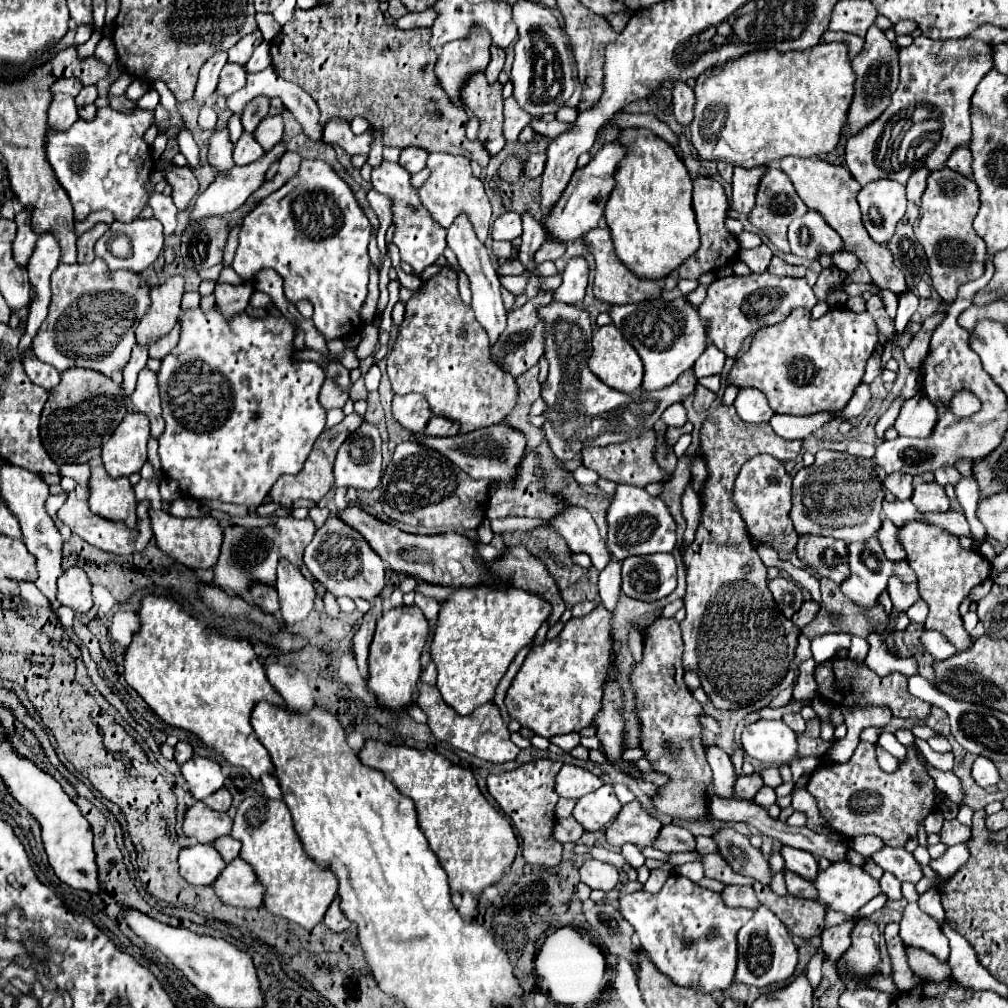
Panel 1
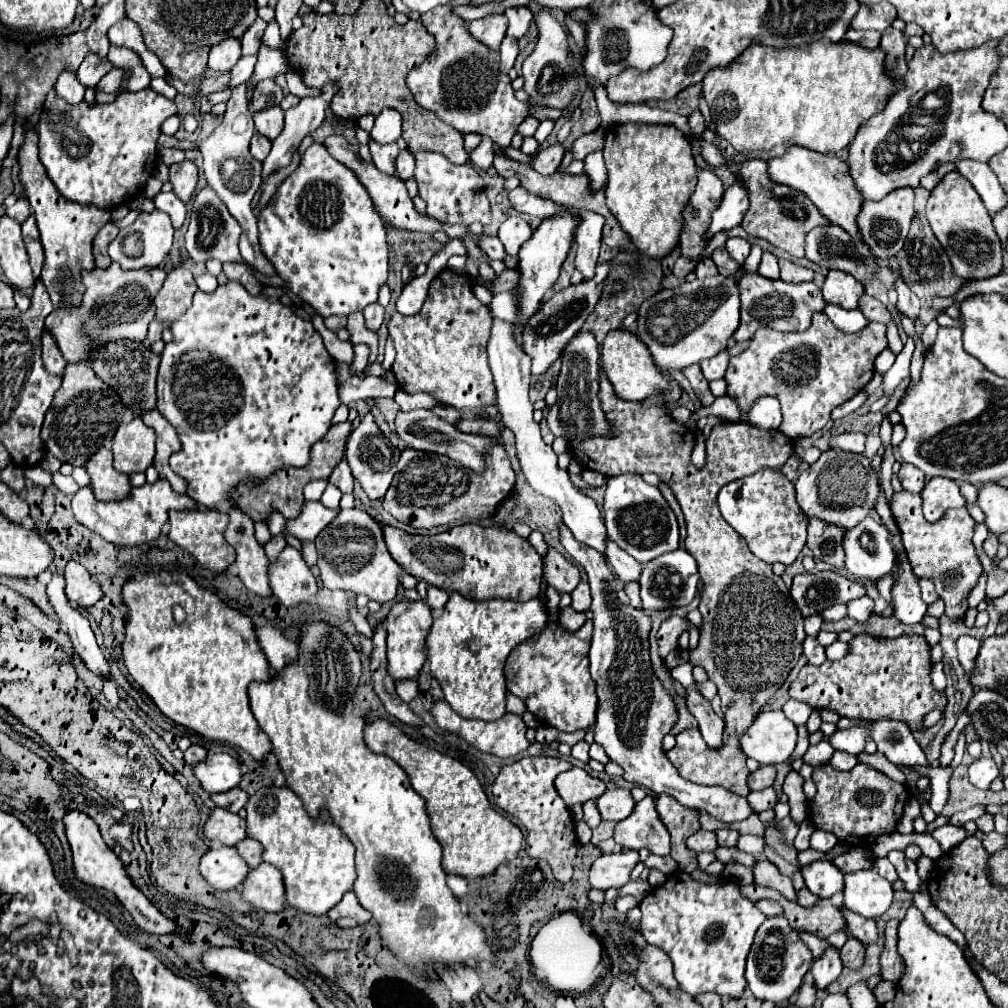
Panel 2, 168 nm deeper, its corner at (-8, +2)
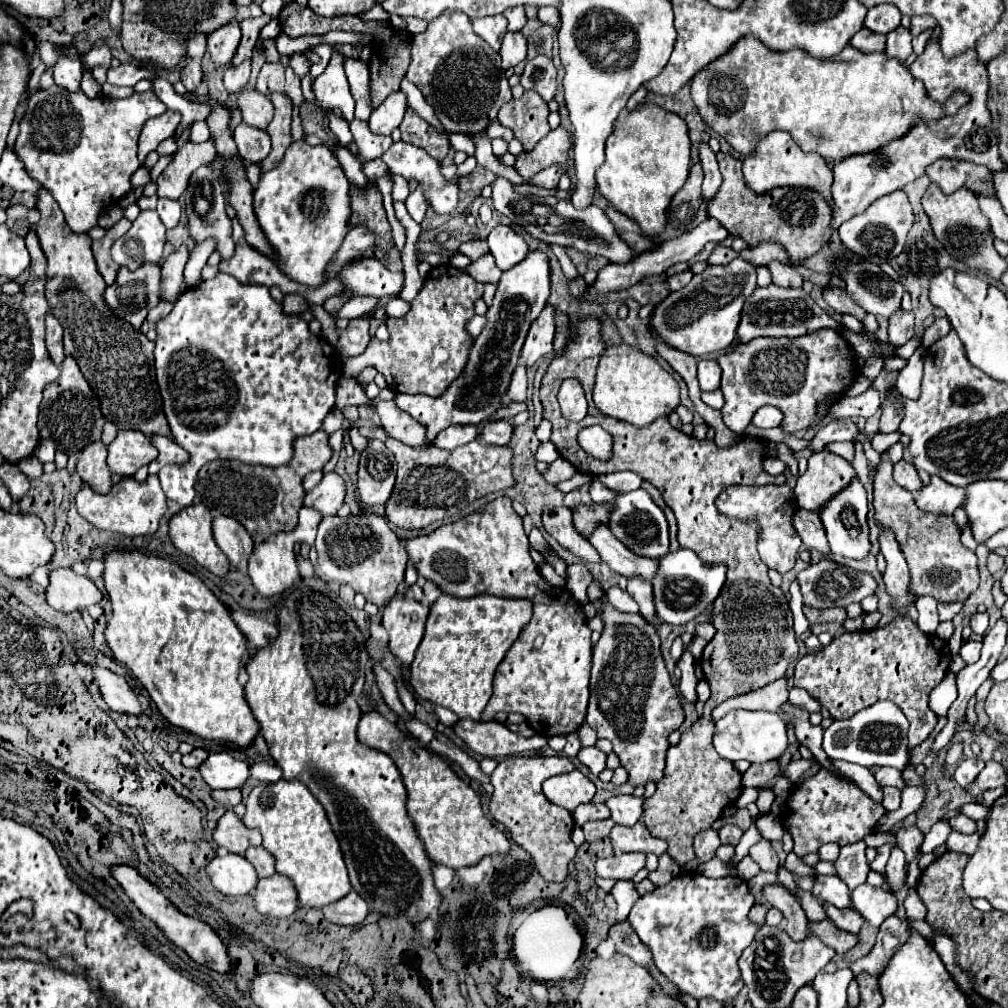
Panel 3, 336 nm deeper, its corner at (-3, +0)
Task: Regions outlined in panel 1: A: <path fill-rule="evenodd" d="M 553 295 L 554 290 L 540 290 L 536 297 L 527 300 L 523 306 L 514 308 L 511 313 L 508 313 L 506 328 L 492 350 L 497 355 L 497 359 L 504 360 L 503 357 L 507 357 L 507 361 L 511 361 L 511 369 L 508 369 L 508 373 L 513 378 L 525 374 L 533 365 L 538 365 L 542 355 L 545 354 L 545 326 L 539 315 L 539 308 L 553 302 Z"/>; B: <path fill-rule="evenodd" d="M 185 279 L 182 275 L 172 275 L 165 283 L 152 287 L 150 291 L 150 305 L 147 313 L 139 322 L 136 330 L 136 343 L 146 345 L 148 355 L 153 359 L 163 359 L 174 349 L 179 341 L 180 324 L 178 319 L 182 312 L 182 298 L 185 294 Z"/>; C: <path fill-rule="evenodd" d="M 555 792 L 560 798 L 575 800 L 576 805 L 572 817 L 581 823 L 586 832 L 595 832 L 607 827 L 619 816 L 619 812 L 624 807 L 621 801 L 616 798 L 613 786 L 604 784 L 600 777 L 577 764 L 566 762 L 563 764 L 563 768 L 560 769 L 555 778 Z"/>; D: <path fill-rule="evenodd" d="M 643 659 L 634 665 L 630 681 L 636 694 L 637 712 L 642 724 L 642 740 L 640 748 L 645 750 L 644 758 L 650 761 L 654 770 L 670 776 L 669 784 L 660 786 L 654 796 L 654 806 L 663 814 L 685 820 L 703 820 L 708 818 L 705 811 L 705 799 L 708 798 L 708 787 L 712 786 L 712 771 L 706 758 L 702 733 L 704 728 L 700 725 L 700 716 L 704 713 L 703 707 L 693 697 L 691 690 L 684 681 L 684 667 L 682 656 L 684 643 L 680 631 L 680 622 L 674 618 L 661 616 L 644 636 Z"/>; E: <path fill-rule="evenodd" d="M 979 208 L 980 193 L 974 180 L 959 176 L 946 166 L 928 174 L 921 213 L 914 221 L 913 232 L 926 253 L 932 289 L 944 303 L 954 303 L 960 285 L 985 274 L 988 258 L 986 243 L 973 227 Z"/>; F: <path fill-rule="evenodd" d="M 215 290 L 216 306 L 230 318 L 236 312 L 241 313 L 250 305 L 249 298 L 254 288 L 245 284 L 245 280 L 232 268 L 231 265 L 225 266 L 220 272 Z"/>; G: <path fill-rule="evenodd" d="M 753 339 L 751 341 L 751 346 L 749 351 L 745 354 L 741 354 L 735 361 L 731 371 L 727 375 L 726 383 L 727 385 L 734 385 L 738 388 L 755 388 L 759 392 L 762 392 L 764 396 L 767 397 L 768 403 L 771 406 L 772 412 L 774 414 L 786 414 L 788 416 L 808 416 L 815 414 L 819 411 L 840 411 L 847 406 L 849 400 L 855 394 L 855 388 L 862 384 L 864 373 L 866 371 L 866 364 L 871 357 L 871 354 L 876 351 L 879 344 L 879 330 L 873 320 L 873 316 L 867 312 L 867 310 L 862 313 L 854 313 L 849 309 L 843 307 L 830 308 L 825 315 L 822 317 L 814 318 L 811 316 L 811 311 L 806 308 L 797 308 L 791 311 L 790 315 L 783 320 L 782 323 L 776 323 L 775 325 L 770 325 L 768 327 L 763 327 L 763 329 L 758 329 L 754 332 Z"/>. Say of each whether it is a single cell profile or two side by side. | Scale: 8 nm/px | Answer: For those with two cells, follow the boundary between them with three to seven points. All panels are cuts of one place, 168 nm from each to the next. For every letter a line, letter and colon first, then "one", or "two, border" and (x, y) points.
A: one
B: two, border (177, 323), (167, 334), (157, 338), (149, 348)
C: two, border (603, 784), (594, 791), (580, 796), (575, 801)
D: one
E: one
F: two, border (217, 283), (225, 281), (232, 284), (244, 284)
G: one

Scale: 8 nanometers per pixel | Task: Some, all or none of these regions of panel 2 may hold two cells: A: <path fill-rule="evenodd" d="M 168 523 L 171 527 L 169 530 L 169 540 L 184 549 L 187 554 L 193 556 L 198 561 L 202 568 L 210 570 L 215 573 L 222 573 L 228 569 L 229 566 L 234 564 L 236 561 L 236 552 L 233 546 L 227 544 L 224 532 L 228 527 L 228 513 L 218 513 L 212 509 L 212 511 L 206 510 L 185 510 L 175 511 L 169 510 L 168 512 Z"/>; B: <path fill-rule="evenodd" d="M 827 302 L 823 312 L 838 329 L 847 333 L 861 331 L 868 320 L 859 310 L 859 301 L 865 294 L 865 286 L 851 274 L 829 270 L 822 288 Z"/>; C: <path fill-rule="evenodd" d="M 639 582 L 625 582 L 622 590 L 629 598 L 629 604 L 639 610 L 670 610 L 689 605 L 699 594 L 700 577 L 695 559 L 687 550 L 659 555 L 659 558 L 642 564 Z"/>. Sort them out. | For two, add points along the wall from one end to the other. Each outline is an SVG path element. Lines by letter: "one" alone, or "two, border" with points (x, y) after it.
A: one
B: two, border (828, 304), (832, 303), (848, 309), (857, 308)
C: two, border (638, 582), (639, 596), (642, 609)

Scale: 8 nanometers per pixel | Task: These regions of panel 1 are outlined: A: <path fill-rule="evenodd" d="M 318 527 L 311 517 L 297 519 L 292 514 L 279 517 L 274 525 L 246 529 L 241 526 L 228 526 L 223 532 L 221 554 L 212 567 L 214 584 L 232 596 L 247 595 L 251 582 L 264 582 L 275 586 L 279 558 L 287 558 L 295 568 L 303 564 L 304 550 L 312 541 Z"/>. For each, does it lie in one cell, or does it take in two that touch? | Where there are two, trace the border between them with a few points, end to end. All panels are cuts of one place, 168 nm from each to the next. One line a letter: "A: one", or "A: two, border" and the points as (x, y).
A: one

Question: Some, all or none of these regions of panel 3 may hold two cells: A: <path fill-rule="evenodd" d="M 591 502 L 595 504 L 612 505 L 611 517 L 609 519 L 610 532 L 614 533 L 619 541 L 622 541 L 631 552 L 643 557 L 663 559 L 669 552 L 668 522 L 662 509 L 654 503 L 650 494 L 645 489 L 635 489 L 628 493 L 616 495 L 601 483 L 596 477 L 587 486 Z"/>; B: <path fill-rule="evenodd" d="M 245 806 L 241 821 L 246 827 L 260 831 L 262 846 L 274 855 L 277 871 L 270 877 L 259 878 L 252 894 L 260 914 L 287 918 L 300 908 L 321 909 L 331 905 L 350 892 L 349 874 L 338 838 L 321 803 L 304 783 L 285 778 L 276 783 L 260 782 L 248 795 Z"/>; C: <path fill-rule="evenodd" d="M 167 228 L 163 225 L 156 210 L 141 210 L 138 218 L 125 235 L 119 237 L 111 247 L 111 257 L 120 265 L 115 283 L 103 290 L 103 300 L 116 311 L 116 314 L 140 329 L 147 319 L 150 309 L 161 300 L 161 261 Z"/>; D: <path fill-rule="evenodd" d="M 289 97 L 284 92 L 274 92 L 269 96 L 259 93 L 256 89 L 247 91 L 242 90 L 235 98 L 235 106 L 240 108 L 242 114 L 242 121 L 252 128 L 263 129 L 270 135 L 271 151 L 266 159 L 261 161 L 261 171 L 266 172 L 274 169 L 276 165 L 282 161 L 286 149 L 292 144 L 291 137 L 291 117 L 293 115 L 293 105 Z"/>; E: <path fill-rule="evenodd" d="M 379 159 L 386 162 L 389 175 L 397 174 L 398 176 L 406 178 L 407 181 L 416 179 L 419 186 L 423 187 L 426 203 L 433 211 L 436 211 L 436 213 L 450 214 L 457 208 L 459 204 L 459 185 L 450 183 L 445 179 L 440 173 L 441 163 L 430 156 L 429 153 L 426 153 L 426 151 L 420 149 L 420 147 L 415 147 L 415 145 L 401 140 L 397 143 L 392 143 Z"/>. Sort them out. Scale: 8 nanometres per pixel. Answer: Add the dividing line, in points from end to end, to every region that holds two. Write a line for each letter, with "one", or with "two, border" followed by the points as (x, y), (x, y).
A: one
B: two, border (277, 872), (284, 874), (292, 881), (300, 907)
C: two, border (158, 264), (146, 262), (133, 270), (127, 266), (121, 266)
D: two, border (269, 96), (274, 111), (265, 129)
E: one

